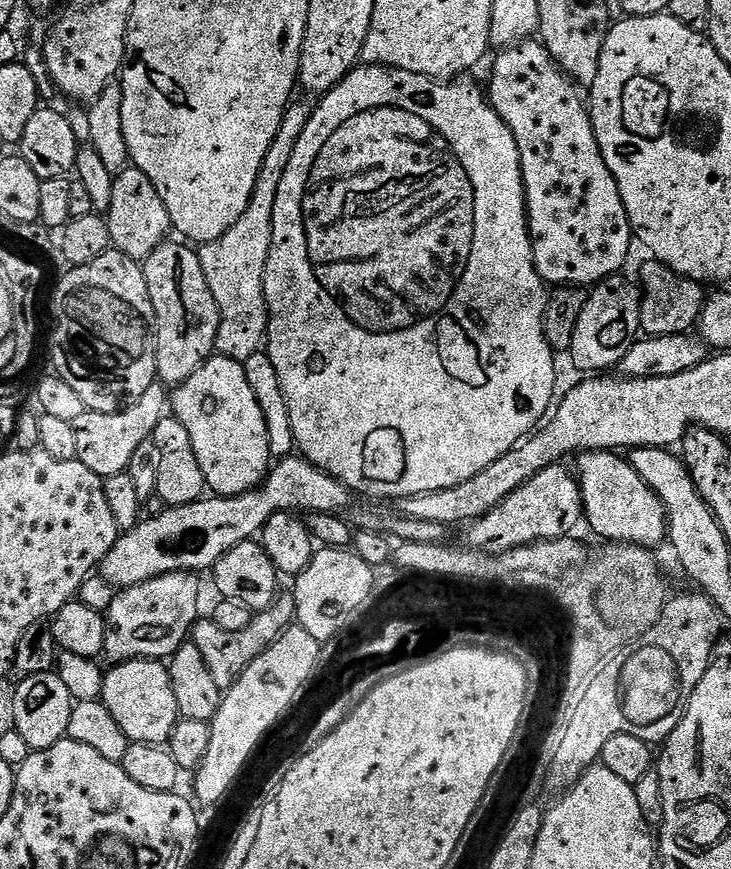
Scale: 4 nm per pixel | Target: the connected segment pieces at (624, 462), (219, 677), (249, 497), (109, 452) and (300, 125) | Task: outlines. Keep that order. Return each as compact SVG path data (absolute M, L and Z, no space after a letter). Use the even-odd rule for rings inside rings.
M612 450L582 452L577 460L580 461L574 467L574 472L580 482L580 493L584 495L586 524L588 520L589 526L601 536L601 541L632 543L651 550L656 550L660 543L665 543L668 535L667 510L660 501L659 494L639 476L638 471L623 455Z
M280 594L269 608L253 615L250 626L246 626L246 630L234 630L233 632L222 630L222 626L218 626L210 618L200 618L190 633L190 640L191 643L198 646L198 651L202 653L202 659L210 669L215 684L221 690L227 690L240 677L242 670L246 670L246 666L250 666L250 662L254 662L254 658L258 658L258 654L262 654L271 644L278 642L280 635L293 627L295 618L295 595Z
M293 454L277 459L256 491L208 499L201 498L177 508L165 507L157 516L141 519L135 528L119 537L121 540L117 544L115 541L109 547L106 558L100 563L99 575L119 590L171 572L203 574L207 568L208 571L215 569L217 562L234 550L234 546L259 537L275 512L336 514L341 511L339 508L347 506L350 493L342 482Z
M157 382L150 386L150 390L146 390L146 394L142 394L142 398L132 401L131 404L121 408L119 412L89 412L85 410L82 418L74 418L72 423L78 449L76 459L82 462L82 466L90 466L90 470L94 470L94 474L99 476L106 477L119 472L127 472L130 458L134 458L134 450L138 450L141 442L152 439L152 431L156 429L158 422L162 422L162 418L169 408L169 393L166 391L165 385Z
M311 103L289 104L282 118L282 126L278 126L278 135L266 153L266 162L262 162L262 170L258 174L250 206L246 206L246 214L242 214L242 218L238 218L238 222L234 222L234 226L222 234L222 238L199 245L198 248L202 274L206 274L210 294L214 294L214 302L218 302L220 311L215 351L231 360L243 362L250 358L250 354L261 351L266 344L268 303L264 297L264 275L266 258L270 254L270 234L274 230L274 198L282 183L282 173L294 155L294 142L298 142L302 130L306 130L306 122L310 122L312 110Z

